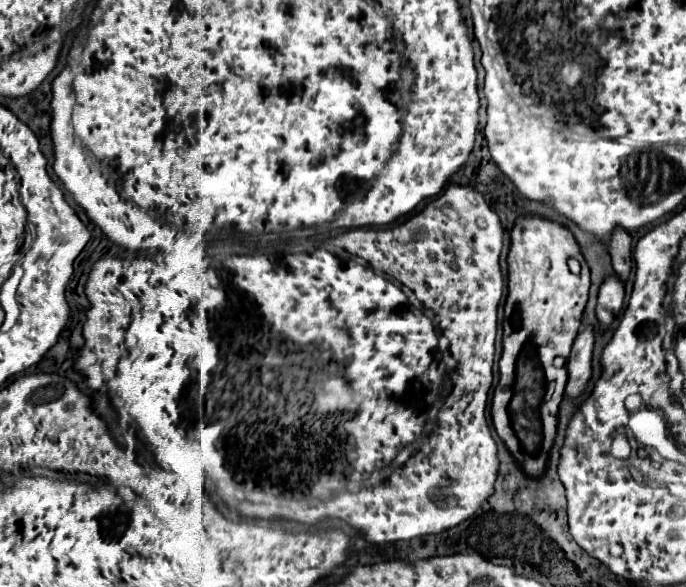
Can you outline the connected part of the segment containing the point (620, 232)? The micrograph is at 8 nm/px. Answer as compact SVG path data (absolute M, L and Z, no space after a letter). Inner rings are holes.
M616 227L612 237L610 237L610 255L612 255L612 265L616 275L626 281L630 273L630 259L632 259L632 237L626 229Z

